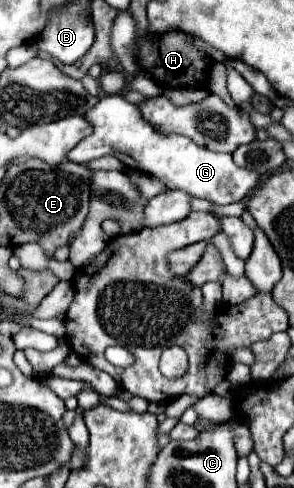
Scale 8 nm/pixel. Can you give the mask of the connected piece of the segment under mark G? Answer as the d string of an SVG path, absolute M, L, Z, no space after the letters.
M104 96L86 114L86 120L92 124L94 132L68 152L66 158L72 162L84 164L106 154L114 154L120 160L126 160L126 156L130 156L136 160L136 170L156 176L158 180L162 180L162 184L166 184L166 188L184 190L190 196L198 196L216 204L240 202L258 184L260 176L252 170L236 166L232 154L218 154L202 148L188 136L158 132L150 122L142 118L140 108L126 102L124 96Z

